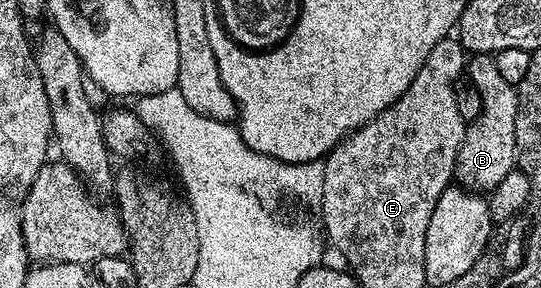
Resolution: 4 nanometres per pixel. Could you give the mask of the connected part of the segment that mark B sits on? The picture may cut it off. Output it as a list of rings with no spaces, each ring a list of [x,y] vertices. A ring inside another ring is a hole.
[[[473,54],[468,57],[467,80],[479,94],[481,112],[466,127],[465,136],[461,140],[457,151],[455,180],[466,190],[491,190],[515,168],[517,90],[514,85],[499,78],[499,70],[489,54]]]

